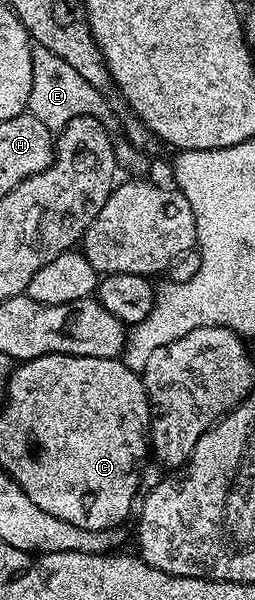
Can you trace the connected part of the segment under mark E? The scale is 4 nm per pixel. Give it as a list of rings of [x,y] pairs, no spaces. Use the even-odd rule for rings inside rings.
[[[40,47],[34,48],[31,59],[31,99],[29,100],[28,112],[39,119],[51,130],[60,131],[65,128],[71,119],[76,117],[94,117],[99,119],[102,125],[112,126],[113,113],[105,102],[104,92],[101,89],[91,87],[71,63],[63,63],[55,51],[47,51]]]

